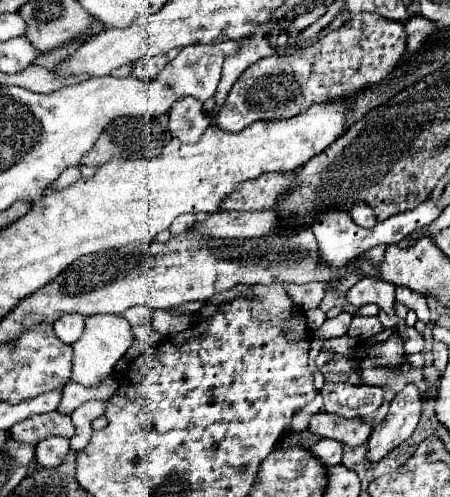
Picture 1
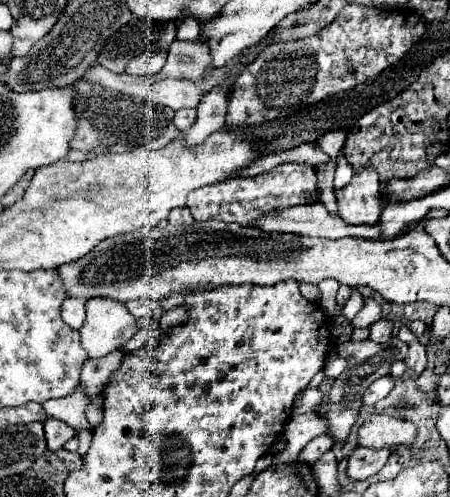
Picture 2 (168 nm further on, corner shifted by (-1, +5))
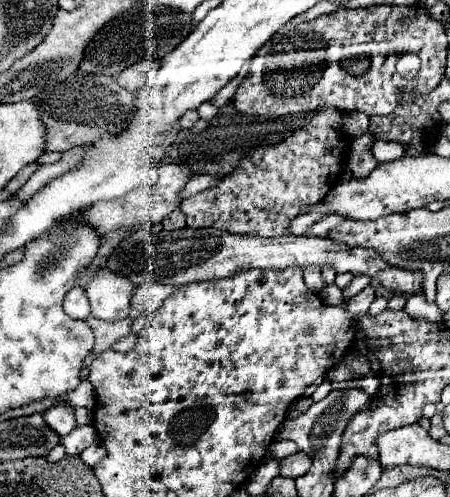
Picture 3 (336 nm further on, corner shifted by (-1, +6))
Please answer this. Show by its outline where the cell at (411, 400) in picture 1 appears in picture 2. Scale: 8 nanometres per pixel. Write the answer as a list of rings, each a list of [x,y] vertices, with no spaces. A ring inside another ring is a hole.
[[[356,447],[354,453],[348,457],[346,475],[354,481],[364,481],[372,475],[376,475],[384,463],[388,461],[390,451],[388,449],[364,449]]]

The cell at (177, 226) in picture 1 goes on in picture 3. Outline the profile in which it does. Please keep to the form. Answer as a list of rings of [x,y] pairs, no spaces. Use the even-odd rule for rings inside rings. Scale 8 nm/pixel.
[[[176,208],[174,212],[170,212],[164,220],[162,220],[164,230],[176,230],[176,228],[184,228],[186,226],[186,216],[180,208]]]

